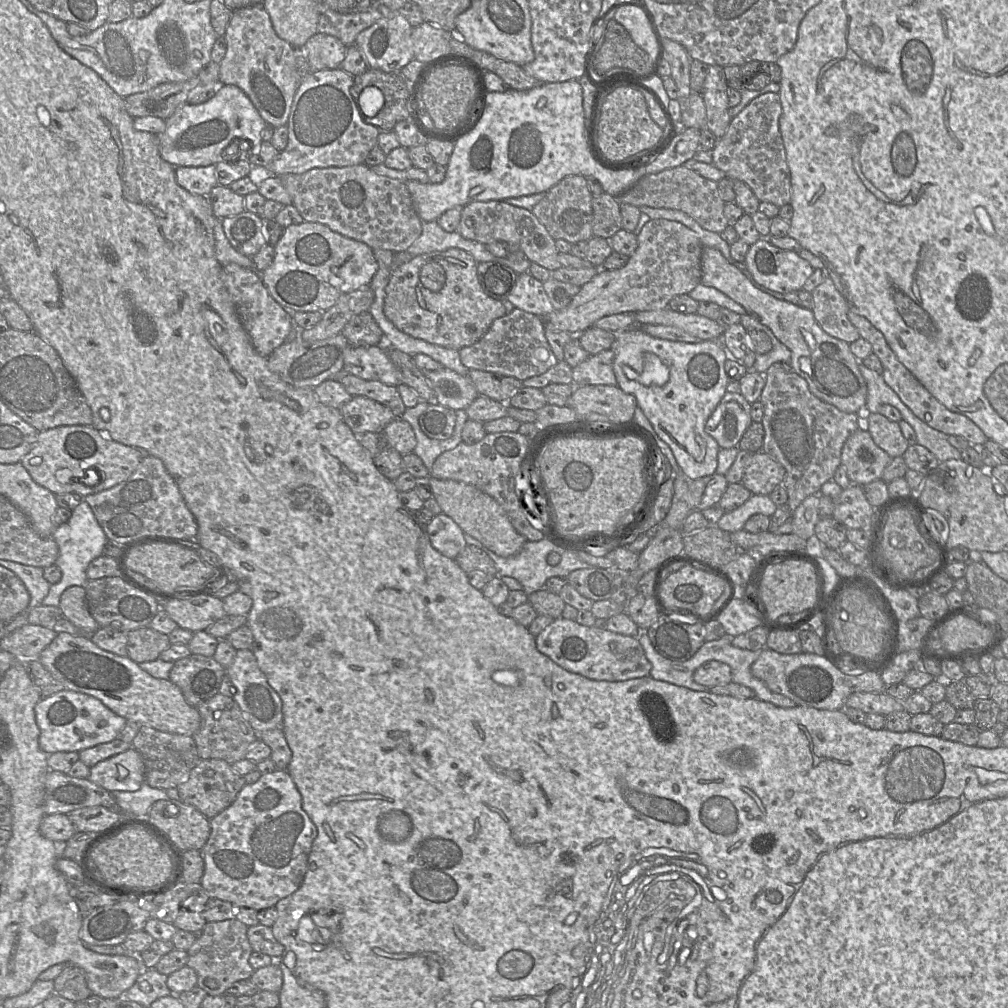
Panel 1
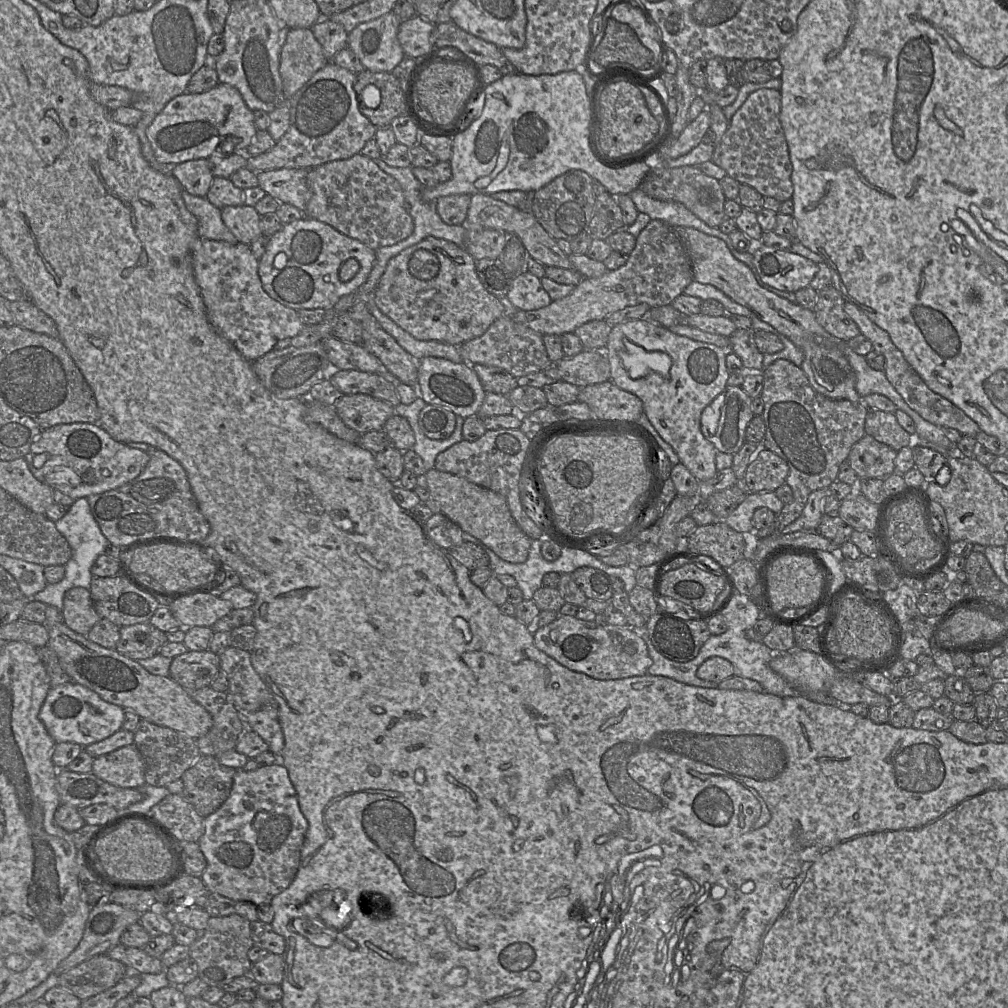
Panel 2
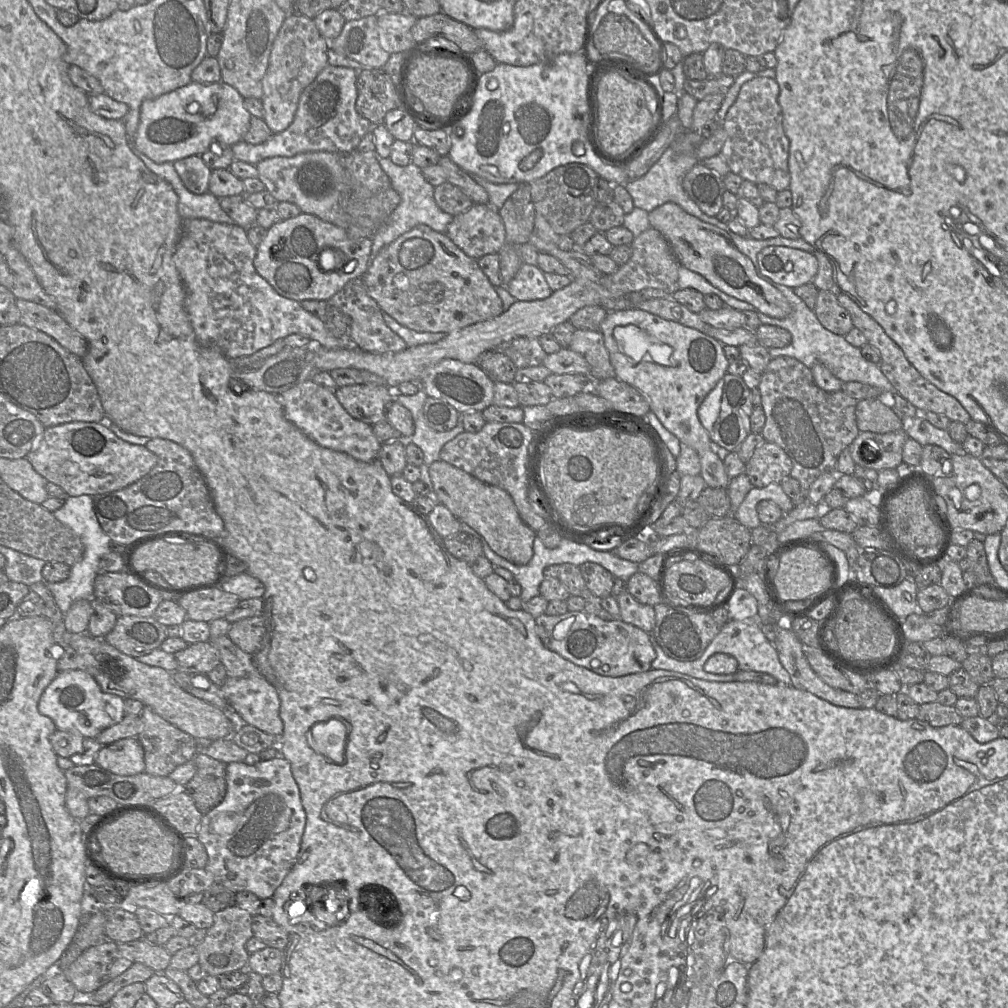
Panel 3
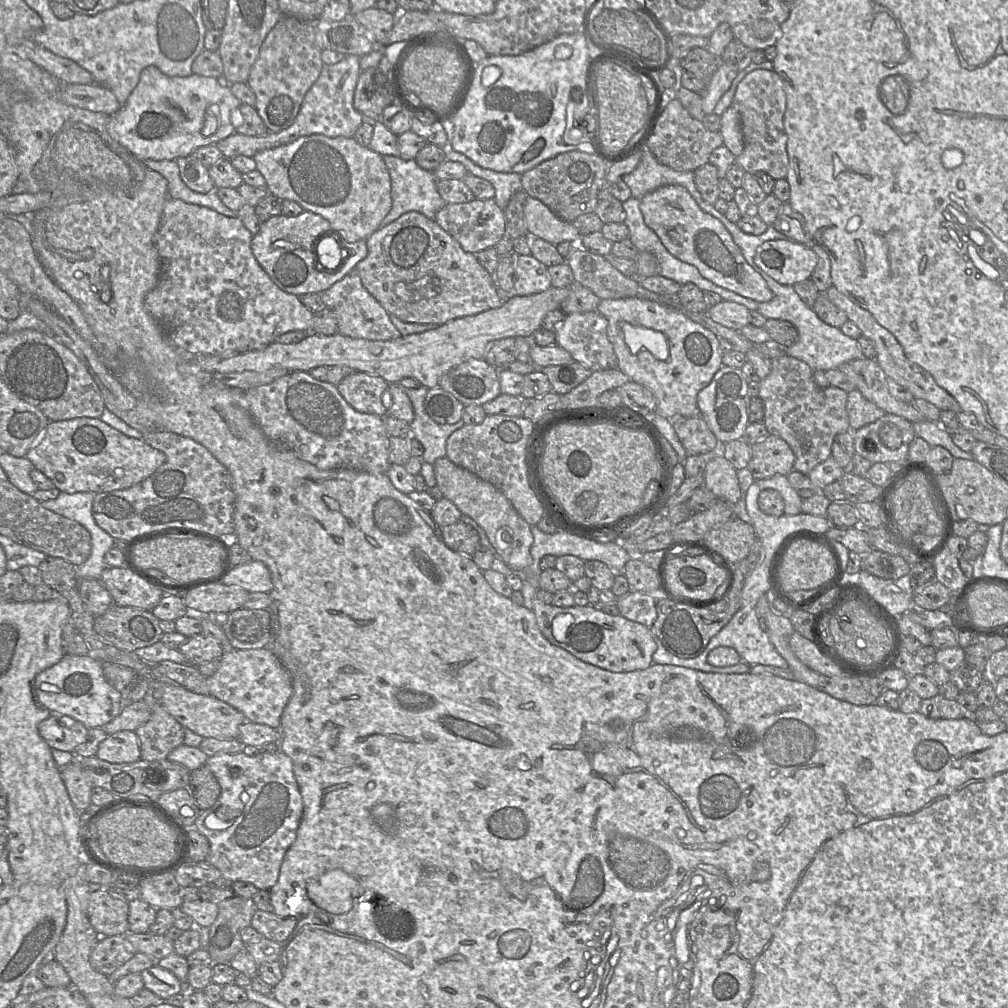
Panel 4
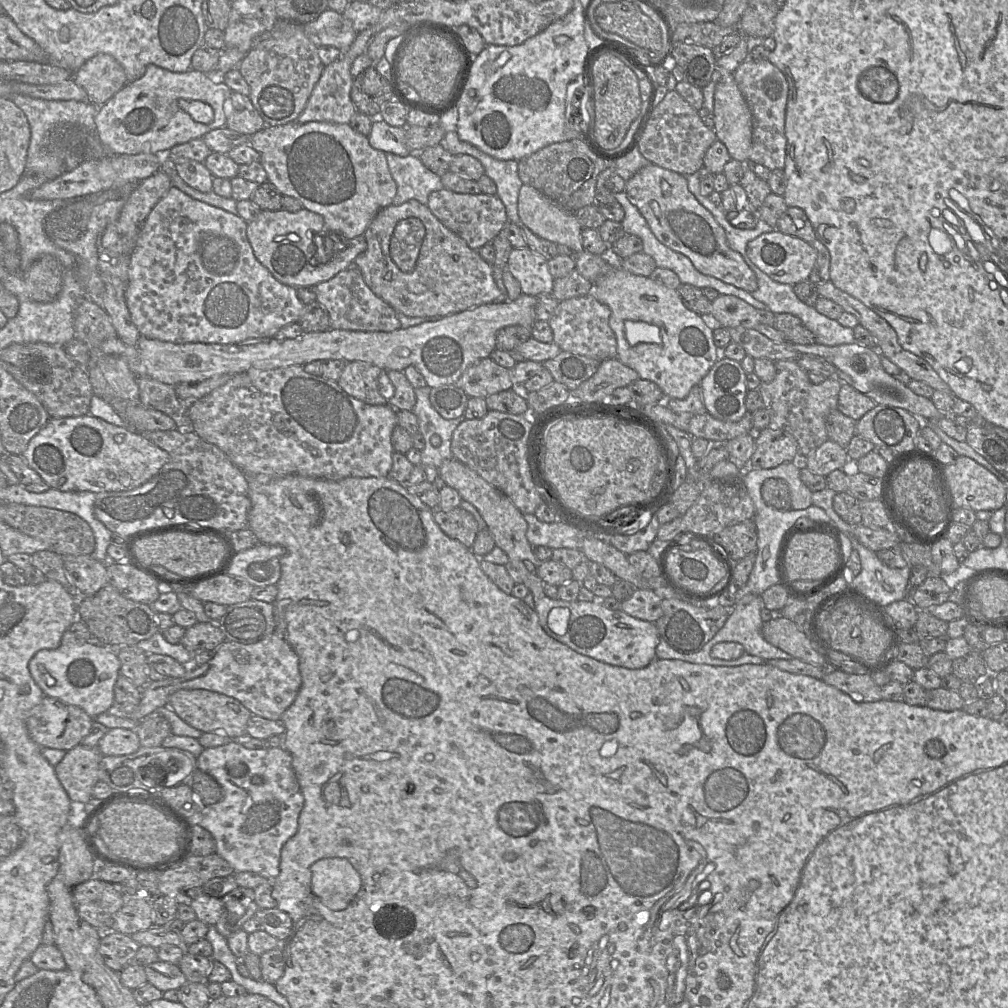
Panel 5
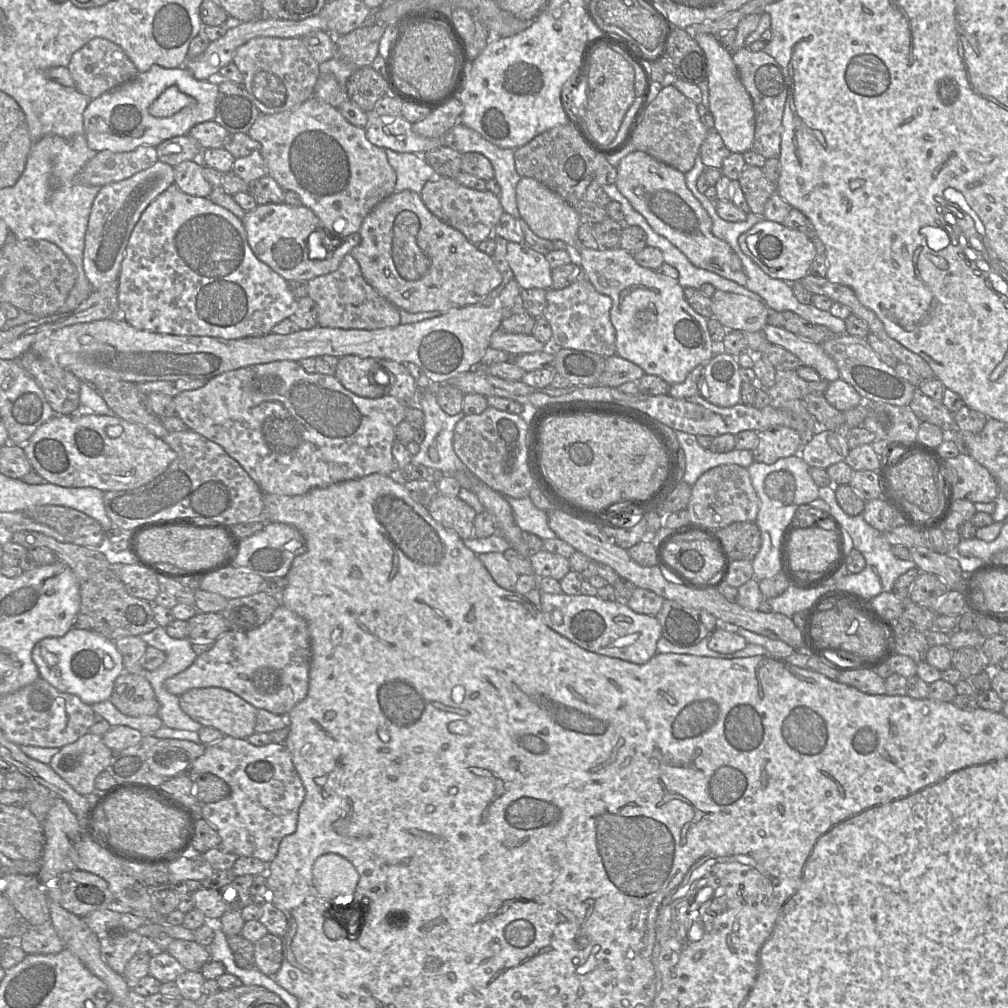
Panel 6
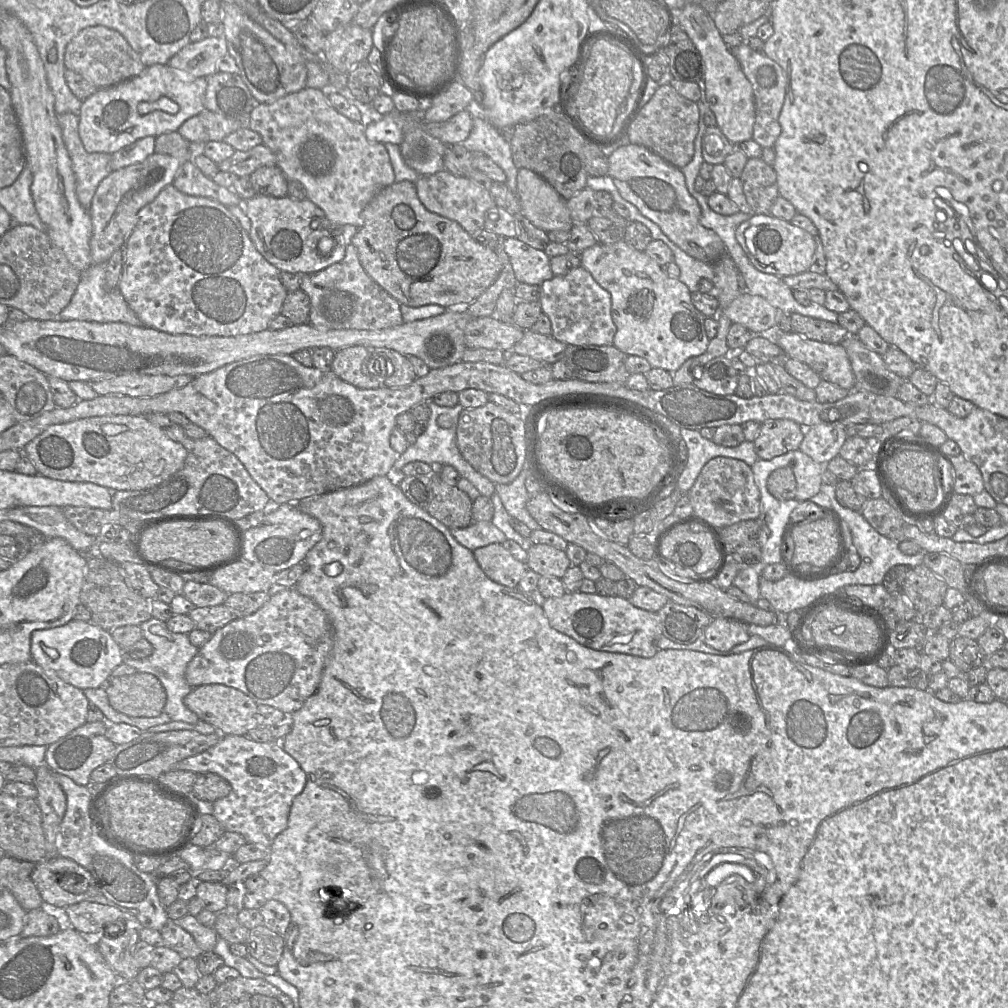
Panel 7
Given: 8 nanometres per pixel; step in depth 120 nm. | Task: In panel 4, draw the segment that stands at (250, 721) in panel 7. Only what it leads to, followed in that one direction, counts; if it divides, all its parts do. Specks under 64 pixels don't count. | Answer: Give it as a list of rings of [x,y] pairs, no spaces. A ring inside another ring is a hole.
[[[161,686],[161,704],[183,727],[203,738],[238,739],[239,727],[247,720],[241,712],[222,700],[178,686]]]

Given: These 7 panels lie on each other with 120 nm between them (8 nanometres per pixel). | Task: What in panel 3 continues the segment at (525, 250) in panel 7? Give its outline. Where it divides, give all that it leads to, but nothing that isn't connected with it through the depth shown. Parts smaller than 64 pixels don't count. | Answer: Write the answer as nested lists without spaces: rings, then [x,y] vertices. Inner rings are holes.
[[[527,263],[521,265],[506,289],[518,301],[545,299],[553,292],[547,284],[542,270],[536,265]]]

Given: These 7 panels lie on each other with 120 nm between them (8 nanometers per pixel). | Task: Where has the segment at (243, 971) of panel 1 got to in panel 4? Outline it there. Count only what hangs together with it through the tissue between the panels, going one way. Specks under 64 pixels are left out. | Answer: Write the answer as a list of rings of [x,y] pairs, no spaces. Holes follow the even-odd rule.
[[[237,895],[218,904],[218,915],[210,926],[206,949],[214,964],[230,964],[234,956],[246,947],[242,931],[251,925],[256,910],[252,898]]]

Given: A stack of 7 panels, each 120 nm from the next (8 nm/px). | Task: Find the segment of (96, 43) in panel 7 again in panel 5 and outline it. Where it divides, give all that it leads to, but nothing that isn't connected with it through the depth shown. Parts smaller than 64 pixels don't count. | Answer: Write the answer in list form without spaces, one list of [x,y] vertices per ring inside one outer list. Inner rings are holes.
[[[100,53],[73,72],[74,82],[83,88],[89,102],[101,106],[128,82],[120,63],[111,55]]]

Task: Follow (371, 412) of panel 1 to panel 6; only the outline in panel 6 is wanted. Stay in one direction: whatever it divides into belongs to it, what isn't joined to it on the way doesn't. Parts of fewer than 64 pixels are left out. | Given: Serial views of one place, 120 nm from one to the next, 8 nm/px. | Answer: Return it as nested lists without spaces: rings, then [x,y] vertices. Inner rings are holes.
[[[347,355],[339,357],[335,372],[336,379],[349,391],[357,396],[364,398],[380,398],[388,394],[388,390],[394,384],[394,375],[386,387],[376,386],[369,381],[369,373],[375,367],[381,367],[378,360],[370,357],[359,357],[356,355]]]

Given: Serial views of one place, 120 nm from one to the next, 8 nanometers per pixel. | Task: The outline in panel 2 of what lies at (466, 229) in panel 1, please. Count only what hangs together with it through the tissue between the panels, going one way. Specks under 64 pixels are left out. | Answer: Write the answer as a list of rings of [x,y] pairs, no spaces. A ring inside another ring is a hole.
[[[471,195],[465,223],[460,225],[465,225],[466,233],[467,230],[496,229],[502,230],[508,235],[516,235],[522,241],[529,255],[544,266],[573,269],[569,256],[559,248],[556,240],[541,226],[533,213],[521,211],[515,206],[492,198],[490,195]]]

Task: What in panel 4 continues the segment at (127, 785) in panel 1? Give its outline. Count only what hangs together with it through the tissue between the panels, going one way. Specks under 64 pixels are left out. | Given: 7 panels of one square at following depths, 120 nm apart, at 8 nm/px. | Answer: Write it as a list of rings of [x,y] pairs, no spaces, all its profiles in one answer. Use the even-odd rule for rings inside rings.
[[[119,731],[107,736],[95,755],[110,763],[133,763],[141,759],[140,746],[134,731]]]

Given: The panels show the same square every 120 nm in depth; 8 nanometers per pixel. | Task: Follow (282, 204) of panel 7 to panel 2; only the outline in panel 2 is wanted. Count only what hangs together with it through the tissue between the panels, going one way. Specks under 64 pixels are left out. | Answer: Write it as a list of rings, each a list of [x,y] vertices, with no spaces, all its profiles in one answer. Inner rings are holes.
[[[303,217],[284,224],[269,237],[265,253],[258,261],[258,275],[265,292],[281,304],[295,309],[327,310],[338,300],[356,293],[367,281],[376,261],[376,251],[319,220]],[[355,258],[360,263],[357,275],[342,282],[339,270],[344,262]]]

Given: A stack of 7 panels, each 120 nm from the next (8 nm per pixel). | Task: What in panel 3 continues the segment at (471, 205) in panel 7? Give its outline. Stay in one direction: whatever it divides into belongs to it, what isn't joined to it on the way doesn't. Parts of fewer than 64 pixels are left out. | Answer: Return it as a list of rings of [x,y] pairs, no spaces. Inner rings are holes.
[[[474,203],[468,210],[453,217],[446,230],[446,235],[467,256],[478,260],[484,255],[499,253],[506,242],[503,221],[498,210],[488,204]]]

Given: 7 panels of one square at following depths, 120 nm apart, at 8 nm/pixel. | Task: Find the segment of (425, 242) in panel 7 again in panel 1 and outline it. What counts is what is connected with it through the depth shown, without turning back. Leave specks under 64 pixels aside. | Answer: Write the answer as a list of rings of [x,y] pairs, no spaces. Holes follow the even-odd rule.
[[[460,248],[414,256],[391,272],[385,288],[384,315],[397,329],[413,338],[455,350],[473,345],[494,320],[506,315],[503,303],[491,298],[482,289],[477,265],[474,257]]]

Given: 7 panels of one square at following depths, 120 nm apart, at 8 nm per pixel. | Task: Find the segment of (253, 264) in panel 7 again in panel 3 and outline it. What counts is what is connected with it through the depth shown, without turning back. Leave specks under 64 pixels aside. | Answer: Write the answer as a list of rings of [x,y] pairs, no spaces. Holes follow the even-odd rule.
[[[200,218],[184,221],[173,262],[185,287],[184,307],[198,343],[203,347],[219,350],[230,360],[250,356],[291,334],[306,336],[316,346],[327,349],[351,346],[349,338],[340,339],[333,336],[320,318],[305,310],[298,301],[279,295],[257,273],[253,265],[256,247],[249,241],[246,231],[234,223],[223,224]]]

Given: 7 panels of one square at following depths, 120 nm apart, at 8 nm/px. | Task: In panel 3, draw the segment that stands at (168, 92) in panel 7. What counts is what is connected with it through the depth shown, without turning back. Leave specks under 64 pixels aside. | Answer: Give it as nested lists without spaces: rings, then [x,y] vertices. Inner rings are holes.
[[[223,81],[212,84],[190,82],[186,86],[161,95],[155,99],[145,100],[140,107],[139,125],[131,144],[156,163],[172,162],[192,155],[201,156],[209,149],[219,145],[232,146],[244,140],[249,129],[251,114],[244,107],[244,98],[232,86]]]

